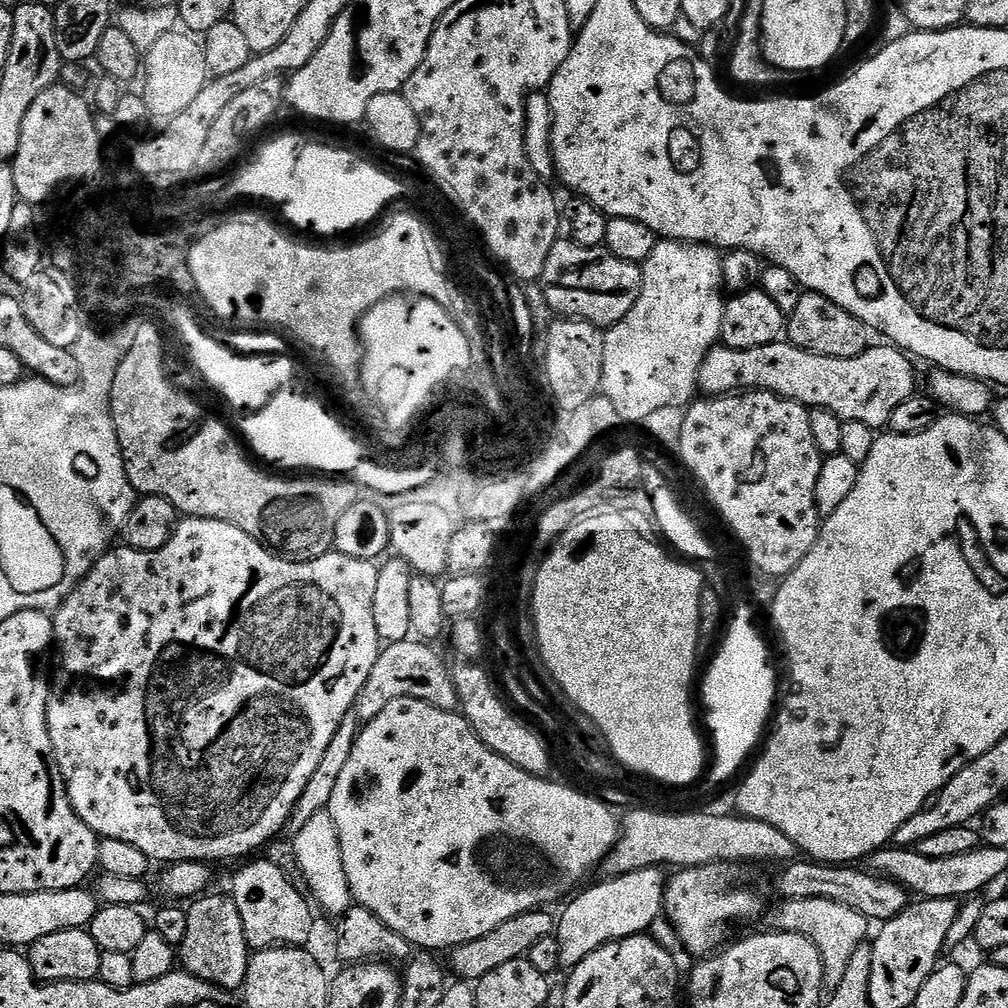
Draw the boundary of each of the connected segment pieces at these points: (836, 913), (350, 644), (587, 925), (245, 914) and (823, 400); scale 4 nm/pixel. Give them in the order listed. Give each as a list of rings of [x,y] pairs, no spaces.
[[[826,898],[786,900],[779,906],[781,908],[774,909],[772,913],[769,911],[763,917],[763,927],[777,932],[802,934],[802,938],[814,942],[822,958],[825,989],[831,990],[839,986],[842,974],[846,974],[846,966],[850,966],[850,958],[854,958],[856,951],[869,939],[870,922],[862,914],[858,914],[858,910],[850,910],[850,906],[842,906],[842,902],[830,902]]]
[[[190,516],[190,517],[187,517],[187,518],[184,518],[184,519],[181,519],[181,520],[180,520],[180,521],[179,521],[179,523],[177,523],[177,525],[176,525],[176,529],[175,529],[175,530],[174,530],[174,534],[173,534],[173,535],[172,535],[172,537],[171,537],[171,538],[170,538],[170,542],[166,542],[166,546],[162,546],[162,550],[150,550],[150,551],[149,551],[149,552],[143,552],[143,551],[142,551],[142,550],[134,550],[134,549],[133,549],[133,548],[129,548],[129,547],[127,547],[127,546],[116,546],[116,547],[113,547],[113,548],[112,548],[112,549],[111,549],[111,550],[108,550],[108,551],[105,551],[105,553],[104,553],[104,555],[103,555],[103,556],[101,556],[101,557],[100,557],[100,559],[99,559],[99,560],[97,560],[97,561],[96,561],[96,564],[95,564],[95,566],[93,566],[93,567],[92,567],[92,569],[90,569],[90,570],[89,570],[89,571],[88,571],[88,572],[87,572],[87,574],[85,574],[85,575],[84,575],[84,577],[82,577],[82,579],[80,579],[80,582],[79,582],[79,584],[77,584],[77,586],[76,586],[76,588],[75,588],[75,589],[74,589],[74,591],[73,591],[73,592],[71,592],[71,593],[70,593],[70,595],[69,595],[69,596],[67,596],[67,597],[66,597],[66,598],[65,598],[65,600],[64,600],[64,603],[63,603],[63,604],[61,604],[61,605],[60,605],[60,607],[59,607],[59,608],[57,608],[57,609],[55,609],[55,612],[54,612],[54,619],[53,619],[53,622],[52,622],[52,638],[53,638],[53,641],[54,641],[54,675],[53,675],[53,676],[52,676],[52,677],[51,677],[51,680],[50,680],[50,691],[49,691],[49,693],[48,693],[48,709],[47,709],[47,710],[46,710],[46,722],[47,722],[47,723],[48,723],[48,729],[49,729],[49,730],[50,730],[50,746],[54,746],[54,758],[55,758],[55,759],[56,759],[56,761],[57,761],[57,762],[58,762],[58,770],[62,770],[62,778],[63,778],[63,779],[64,779],[64,785],[65,785],[65,786],[66,786],[66,790],[67,790],[67,791],[68,791],[68,797],[69,797],[69,798],[70,798],[70,802],[71,802],[71,803],[72,803],[72,805],[73,805],[73,806],[74,806],[74,810],[75,810],[75,811],[76,811],[76,813],[77,813],[77,814],[78,814],[78,818],[82,818],[82,822],[83,822],[83,823],[84,823],[84,824],[85,824],[85,825],[86,825],[86,826],[90,826],[90,830],[94,830],[94,831],[95,831],[95,832],[96,832],[96,835],[97,835],[97,836],[99,836],[99,837],[101,837],[101,838],[103,838],[103,839],[106,839],[106,840],[117,840],[117,841],[118,841],[118,842],[130,842],[130,846],[138,846],[138,850],[142,850],[142,854],[146,854],[146,855],[147,855],[147,856],[148,856],[148,859],[149,859],[149,861],[152,861],[152,862],[156,862],[156,860],[168,860],[168,861],[164,861],[164,862],[183,862],[183,861],[186,861],[186,860],[198,860],[198,861],[201,861],[201,862],[213,862],[213,861],[212,861],[212,860],[236,860],[236,859],[238,859],[238,858],[239,858],[239,856],[248,856],[248,855],[249,855],[249,856],[248,856],[248,857],[251,857],[251,856],[252,856],[252,855],[253,855],[253,854],[256,854],[256,853],[252,853],[252,854],[251,854],[251,852],[256,852],[256,851],[258,851],[258,850],[259,850],[259,848],[260,848],[260,847],[262,847],[262,846],[263,846],[263,844],[268,844],[268,843],[270,843],[270,842],[271,842],[271,840],[272,840],[272,839],[274,839],[274,838],[275,838],[275,836],[276,836],[276,835],[278,835],[278,834],[279,834],[279,832],[281,832],[281,833],[283,833],[283,832],[284,832],[284,831],[285,831],[285,829],[287,829],[287,826],[288,826],[288,819],[290,819],[290,817],[291,817],[291,816],[292,816],[292,811],[293,811],[293,810],[294,810],[294,806],[295,806],[295,805],[296,805],[296,803],[297,803],[297,802],[298,802],[298,798],[302,798],[302,790],[306,790],[306,782],[310,782],[310,777],[312,777],[312,776],[313,776],[313,774],[314,774],[314,770],[318,770],[318,762],[322,762],[322,754],[326,754],[326,746],[330,746],[330,738],[334,738],[334,734],[338,734],[338,726],[342,726],[342,722],[343,722],[343,721],[344,721],[344,720],[345,720],[345,718],[347,718],[347,717],[348,717],[348,715],[349,715],[349,714],[350,714],[350,713],[351,713],[351,712],[352,712],[352,711],[353,711],[353,709],[355,709],[355,706],[356,706],[356,700],[357,700],[357,699],[358,699],[358,698],[359,698],[359,697],[360,697],[360,691],[361,691],[361,690],[362,690],[362,686],[366,686],[366,678],[370,678],[370,670],[374,670],[374,662],[378,662],[378,658],[379,658],[379,657],[380,657],[380,650],[381,650],[381,647],[382,647],[382,641],[381,641],[381,639],[380,639],[380,635],[379,635],[379,634],[378,634],[378,626],[374,626],[374,589],[376,589],[376,588],[377,588],[377,586],[378,586],[378,574],[379,574],[379,573],[380,573],[380,570],[379,570],[379,567],[377,567],[377,565],[376,565],[376,564],[375,564],[375,563],[373,563],[373,561],[371,561],[371,560],[363,560],[363,559],[362,559],[362,558],[350,558],[350,557],[349,557],[349,556],[347,556],[347,555],[346,555],[346,554],[342,554],[342,553],[341,553],[341,552],[337,552],[337,551],[335,551],[335,550],[333,550],[333,551],[330,551],[330,552],[328,552],[328,553],[327,553],[327,554],[326,554],[326,555],[324,555],[324,556],[323,556],[323,557],[322,557],[322,558],[314,558],[314,559],[313,559],[313,560],[311,560],[311,561],[310,561],[310,562],[298,562],[298,563],[297,563],[297,564],[295,564],[295,563],[294,563],[294,561],[293,561],[293,560],[285,560],[285,559],[284,559],[284,557],[283,557],[283,556],[277,556],[277,555],[276,555],[276,553],[275,553],[275,552],[273,552],[273,551],[271,551],[271,550],[269,550],[269,549],[267,549],[267,548],[265,548],[265,547],[264,547],[264,545],[263,545],[263,544],[259,544],[259,542],[258,542],[258,541],[257,541],[257,540],[255,540],[255,539],[254,539],[254,538],[250,538],[250,534],[245,534],[245,533],[244,533],[244,531],[242,531],[242,530],[238,530],[238,526],[230,526],[230,522],[218,522],[218,521],[217,521],[217,520],[211,520],[211,519],[210,519],[210,518],[198,518],[198,517],[197,517],[197,516]]]
[[[659,867],[634,870],[630,874],[608,876],[601,884],[589,883],[583,890],[577,891],[570,900],[572,909],[559,913],[555,925],[554,935],[561,948],[560,968],[571,970],[582,962],[582,958],[610,942],[647,933],[652,923],[661,919],[664,911],[666,876],[660,872],[663,871]]]
[[[271,859],[255,860],[248,862],[253,864],[237,870],[230,889],[232,901],[238,906],[238,914],[242,914],[242,930],[249,949],[303,946],[310,938],[314,919],[314,908],[309,897],[291,885]]]
[[[777,342],[775,344],[767,344],[766,346],[758,346],[754,350],[734,350],[733,348],[725,348],[717,346],[710,349],[706,354],[706,358],[700,367],[700,379],[698,381],[698,388],[705,397],[709,396],[727,396],[745,390],[759,390],[762,392],[773,392],[779,396],[785,396],[791,400],[798,401],[803,404],[805,408],[811,410],[813,408],[829,408],[834,414],[838,414],[840,419],[853,420],[854,422],[866,422],[866,426],[875,428],[877,430],[884,430],[888,428],[890,422],[890,414],[894,414],[894,410],[898,410],[898,406],[902,406],[902,402],[906,402],[906,398],[917,395],[918,388],[916,388],[916,368],[917,365],[913,363],[907,352],[895,347],[884,346],[888,348],[876,348],[876,346],[869,346],[869,348],[862,354],[858,354],[854,358],[830,358],[822,354],[810,354],[810,350],[802,350],[798,346],[787,342]]]

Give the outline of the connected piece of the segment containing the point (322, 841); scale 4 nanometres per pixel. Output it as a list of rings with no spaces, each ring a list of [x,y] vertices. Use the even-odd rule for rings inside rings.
[[[326,810],[314,814],[294,837],[296,864],[304,875],[307,891],[321,913],[339,918],[346,909],[353,907],[352,891],[346,882],[346,866],[342,862],[342,846],[338,842],[338,830],[334,818]]]

